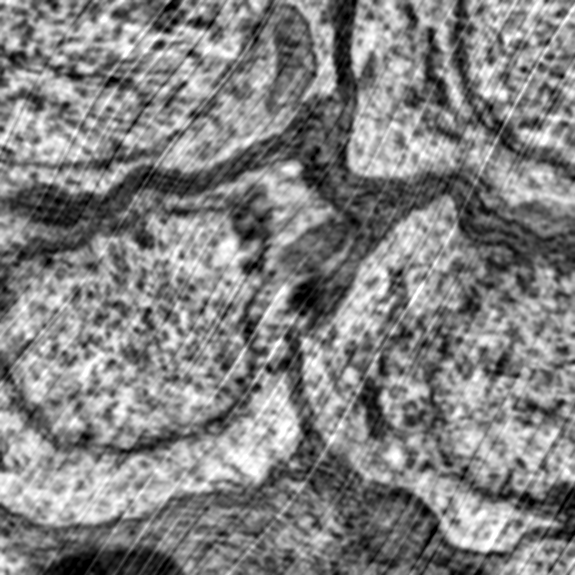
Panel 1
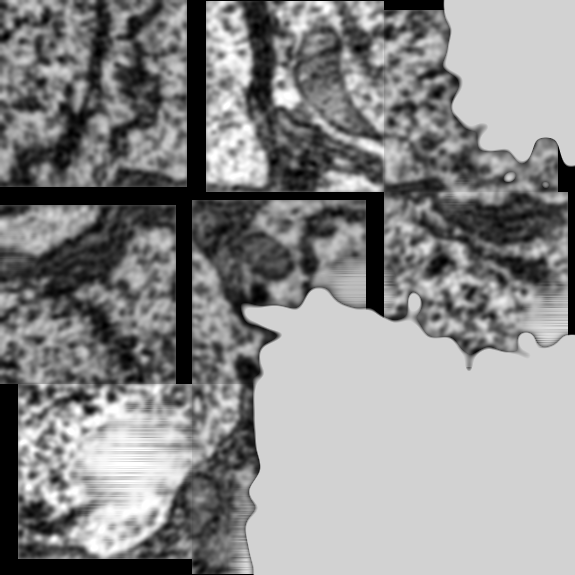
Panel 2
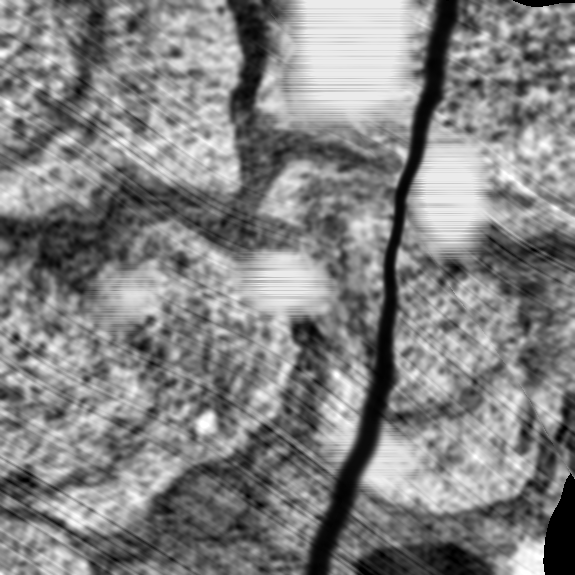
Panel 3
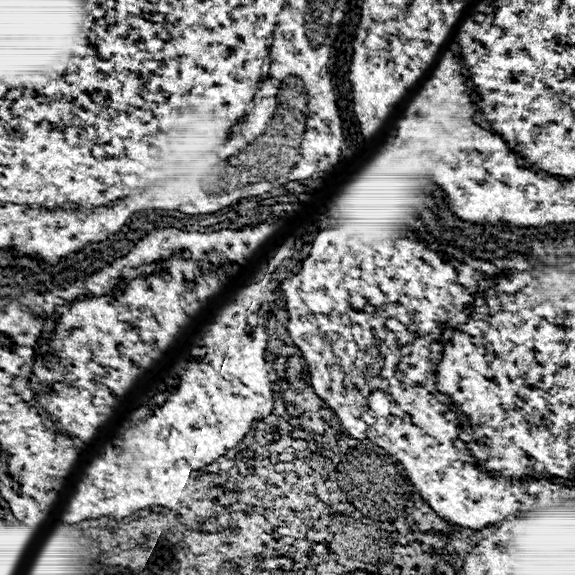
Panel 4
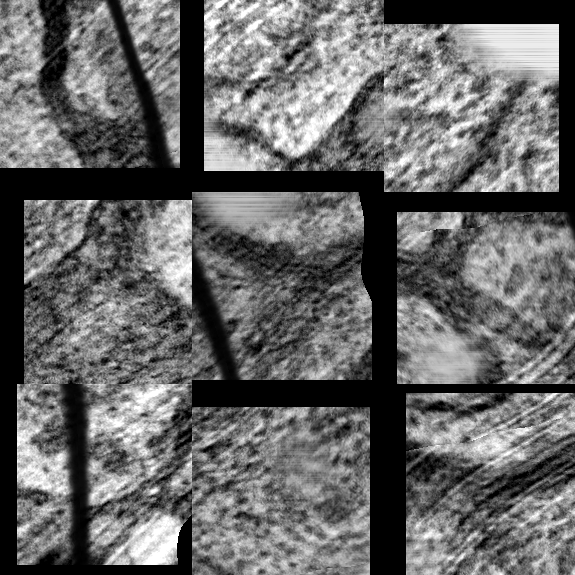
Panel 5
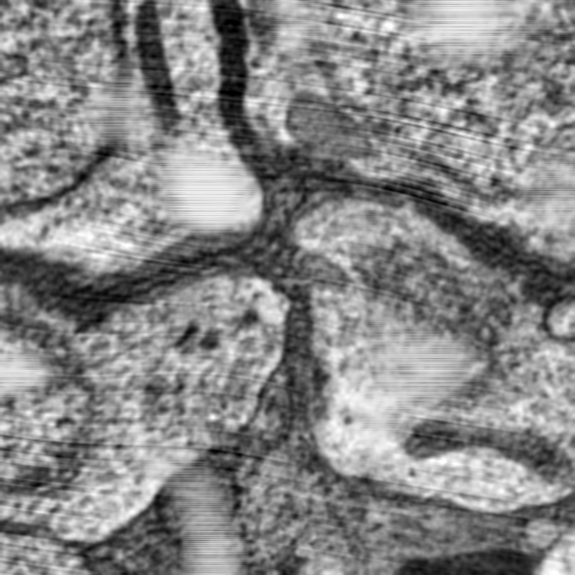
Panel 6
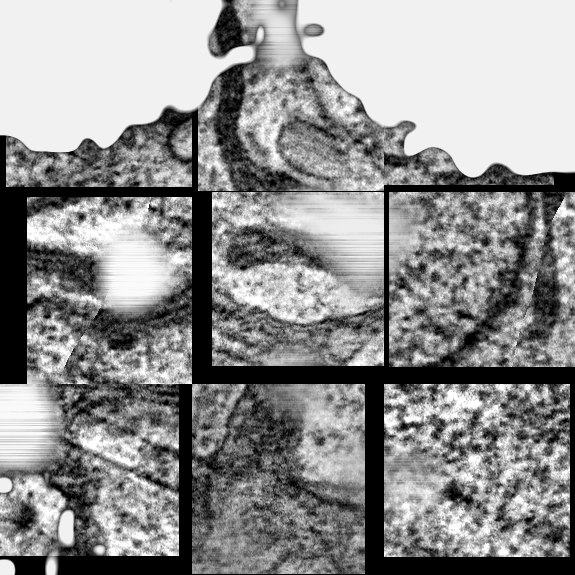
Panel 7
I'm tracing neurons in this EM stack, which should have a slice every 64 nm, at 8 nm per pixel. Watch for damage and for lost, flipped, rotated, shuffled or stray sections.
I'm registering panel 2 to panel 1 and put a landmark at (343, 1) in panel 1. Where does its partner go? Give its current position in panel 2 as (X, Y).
(262, 13)

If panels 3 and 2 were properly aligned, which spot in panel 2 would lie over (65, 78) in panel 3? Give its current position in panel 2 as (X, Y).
(84, 88)

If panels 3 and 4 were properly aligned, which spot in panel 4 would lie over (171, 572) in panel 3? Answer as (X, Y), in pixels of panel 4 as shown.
(401, 559)

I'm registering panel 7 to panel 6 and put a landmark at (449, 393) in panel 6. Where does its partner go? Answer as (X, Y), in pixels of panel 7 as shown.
(267, 201)

